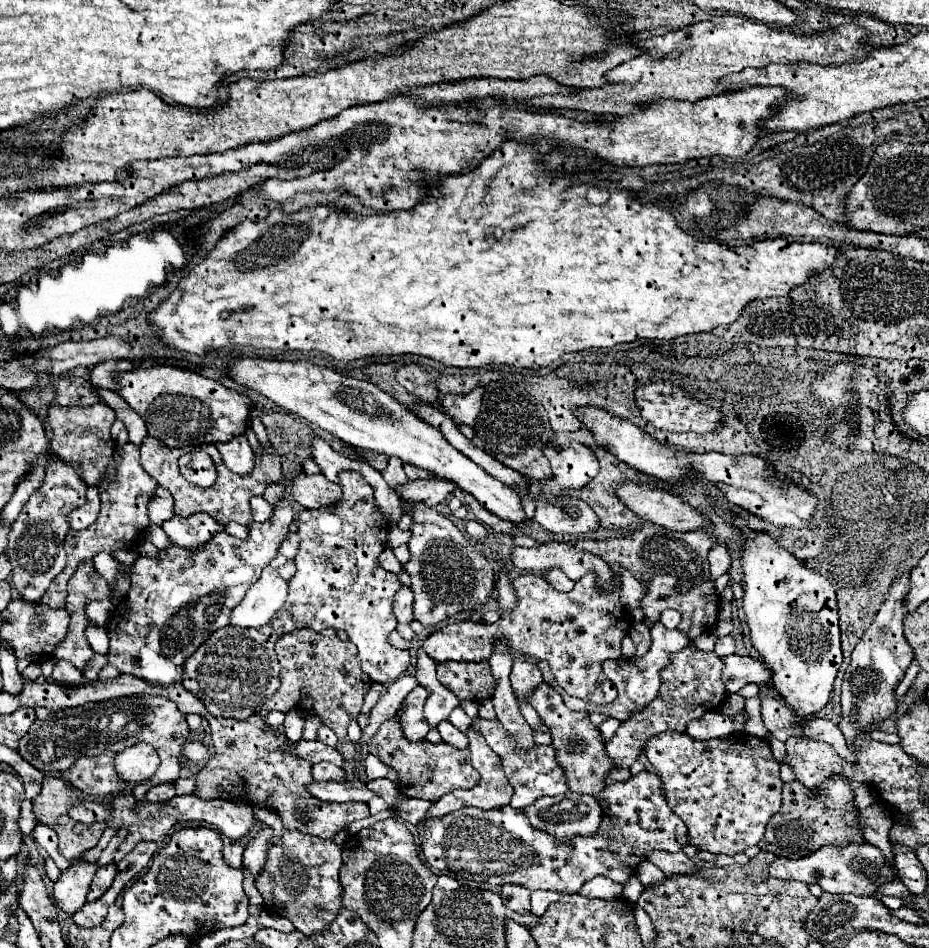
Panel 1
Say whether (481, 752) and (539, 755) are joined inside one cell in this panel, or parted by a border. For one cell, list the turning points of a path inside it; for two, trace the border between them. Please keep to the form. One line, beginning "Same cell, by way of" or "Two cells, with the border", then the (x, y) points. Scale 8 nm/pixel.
Two cells, with the border (473, 725), (473, 727), (482, 732), (488, 746), (502, 759), (506, 778), (508, 778), (513, 786), (510, 805)

